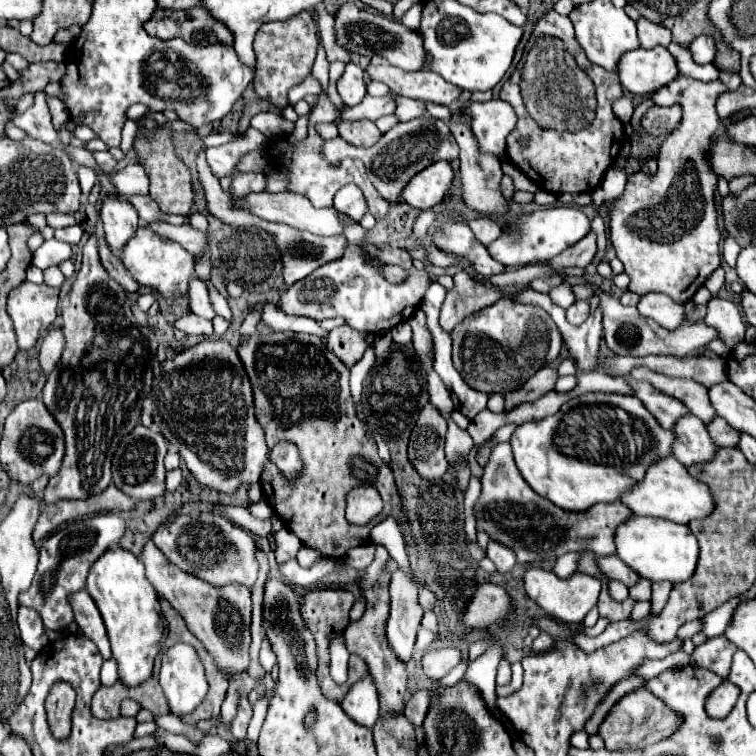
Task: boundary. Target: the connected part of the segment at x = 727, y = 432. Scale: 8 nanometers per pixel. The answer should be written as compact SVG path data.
M714 418L708 424L708 432L718 446L732 446L734 448L736 442L740 442L740 432L734 430L732 426L728 426L728 422L724 422L724 418Z

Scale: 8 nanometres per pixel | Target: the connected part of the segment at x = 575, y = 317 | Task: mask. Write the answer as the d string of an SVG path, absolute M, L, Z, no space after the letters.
M578 300L576 304L572 304L570 308L568 308L568 322L570 324L574 324L574 326L578 326L578 324L582 324L584 320L586 320L586 316L590 314L590 304L586 302L586 300Z

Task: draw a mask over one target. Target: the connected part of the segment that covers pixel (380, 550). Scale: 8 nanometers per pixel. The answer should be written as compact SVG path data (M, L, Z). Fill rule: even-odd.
M376 544L374 562L364 570L364 582L362 582L362 594L366 596L366 612L358 622L348 624L348 628L344 630L344 640L346 640L348 652L358 654L370 666L374 684L380 694L379 705L382 706L382 712L392 712L392 710L402 712L404 708L402 698L406 692L406 666L396 658L396 654L392 654L392 648L384 638L384 626L388 622L388 582L390 582L390 572L386 568L388 560L390 560L388 550Z

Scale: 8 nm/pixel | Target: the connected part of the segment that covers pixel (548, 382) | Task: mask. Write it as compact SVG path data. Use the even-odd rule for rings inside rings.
M544 366L544 368L538 370L522 388L506 394L506 408L504 408L504 410L510 412L512 408L516 408L516 406L520 406L520 404L538 400L538 398L544 396L546 392L554 390L556 380L558 380L558 372L556 372L554 368L550 368L550 366Z

